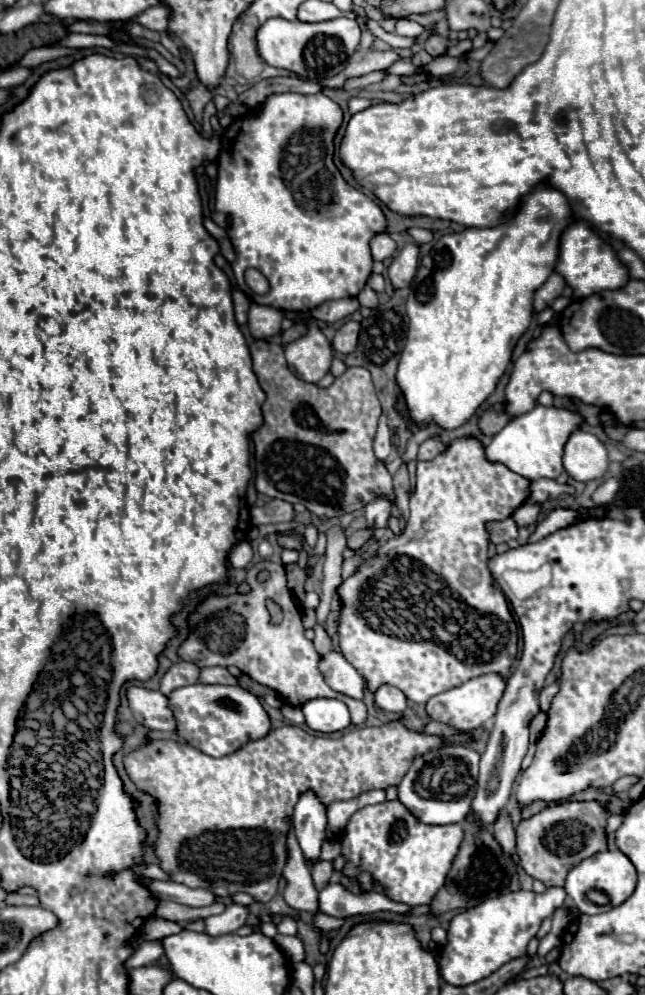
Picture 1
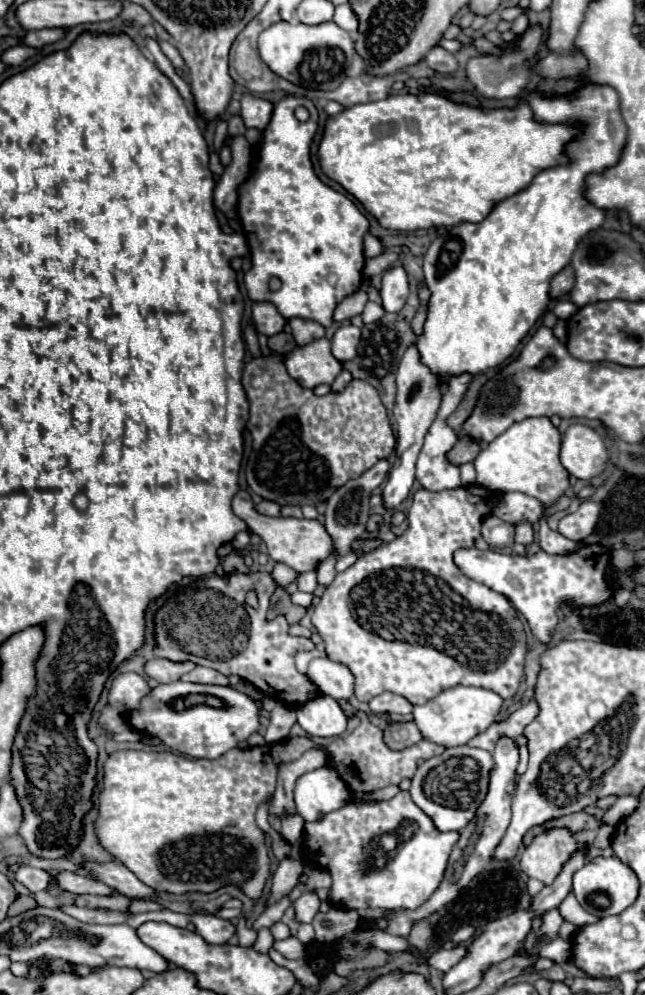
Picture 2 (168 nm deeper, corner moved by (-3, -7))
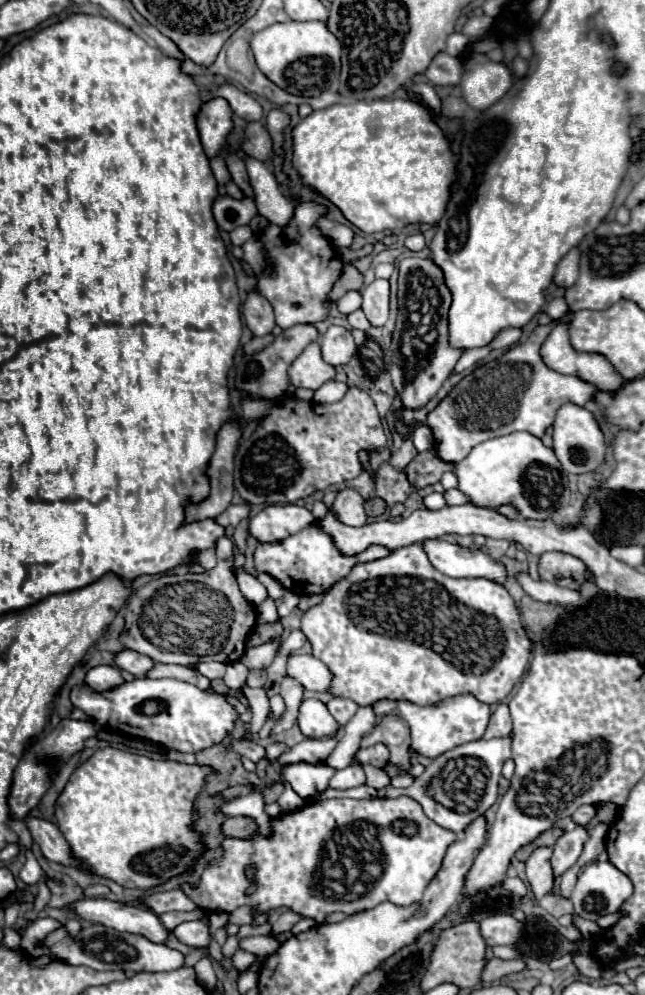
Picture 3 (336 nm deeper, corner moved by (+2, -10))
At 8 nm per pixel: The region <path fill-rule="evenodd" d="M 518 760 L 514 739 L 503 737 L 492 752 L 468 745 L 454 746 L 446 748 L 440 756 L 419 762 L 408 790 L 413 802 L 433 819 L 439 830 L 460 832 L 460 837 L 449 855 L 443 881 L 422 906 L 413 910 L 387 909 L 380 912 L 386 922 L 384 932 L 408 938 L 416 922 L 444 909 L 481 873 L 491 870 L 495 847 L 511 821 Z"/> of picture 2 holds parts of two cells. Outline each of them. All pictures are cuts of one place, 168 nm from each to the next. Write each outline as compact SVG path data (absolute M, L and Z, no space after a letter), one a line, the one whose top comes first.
M500 738L492 753L495 767L491 771L487 797L479 805L473 819L460 831L459 841L455 843L451 855L449 855L443 881L439 883L437 890L433 892L432 896L419 908L381 911L380 915L386 922L384 932L387 934L408 938L416 922L420 922L424 918L431 916L431 914L444 909L451 901L455 901L455 898L458 898L458 894L462 893L467 885L470 885L481 873L491 870L495 847L501 842L511 821L511 800L516 787L516 768L519 760L518 748L512 738Z
M468 745L446 748L440 756L419 762L408 791L413 802L433 819L439 830L460 832L487 797L494 767L493 753L482 748Z

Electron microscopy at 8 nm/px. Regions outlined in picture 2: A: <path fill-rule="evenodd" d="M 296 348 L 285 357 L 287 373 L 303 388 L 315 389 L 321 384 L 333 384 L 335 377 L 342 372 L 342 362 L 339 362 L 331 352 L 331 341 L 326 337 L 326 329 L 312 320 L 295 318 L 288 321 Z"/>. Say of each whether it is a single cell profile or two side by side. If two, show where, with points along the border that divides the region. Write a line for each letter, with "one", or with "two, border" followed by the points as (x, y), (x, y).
A: two, border (325, 337), (313, 339), (304, 345), (296, 347)

